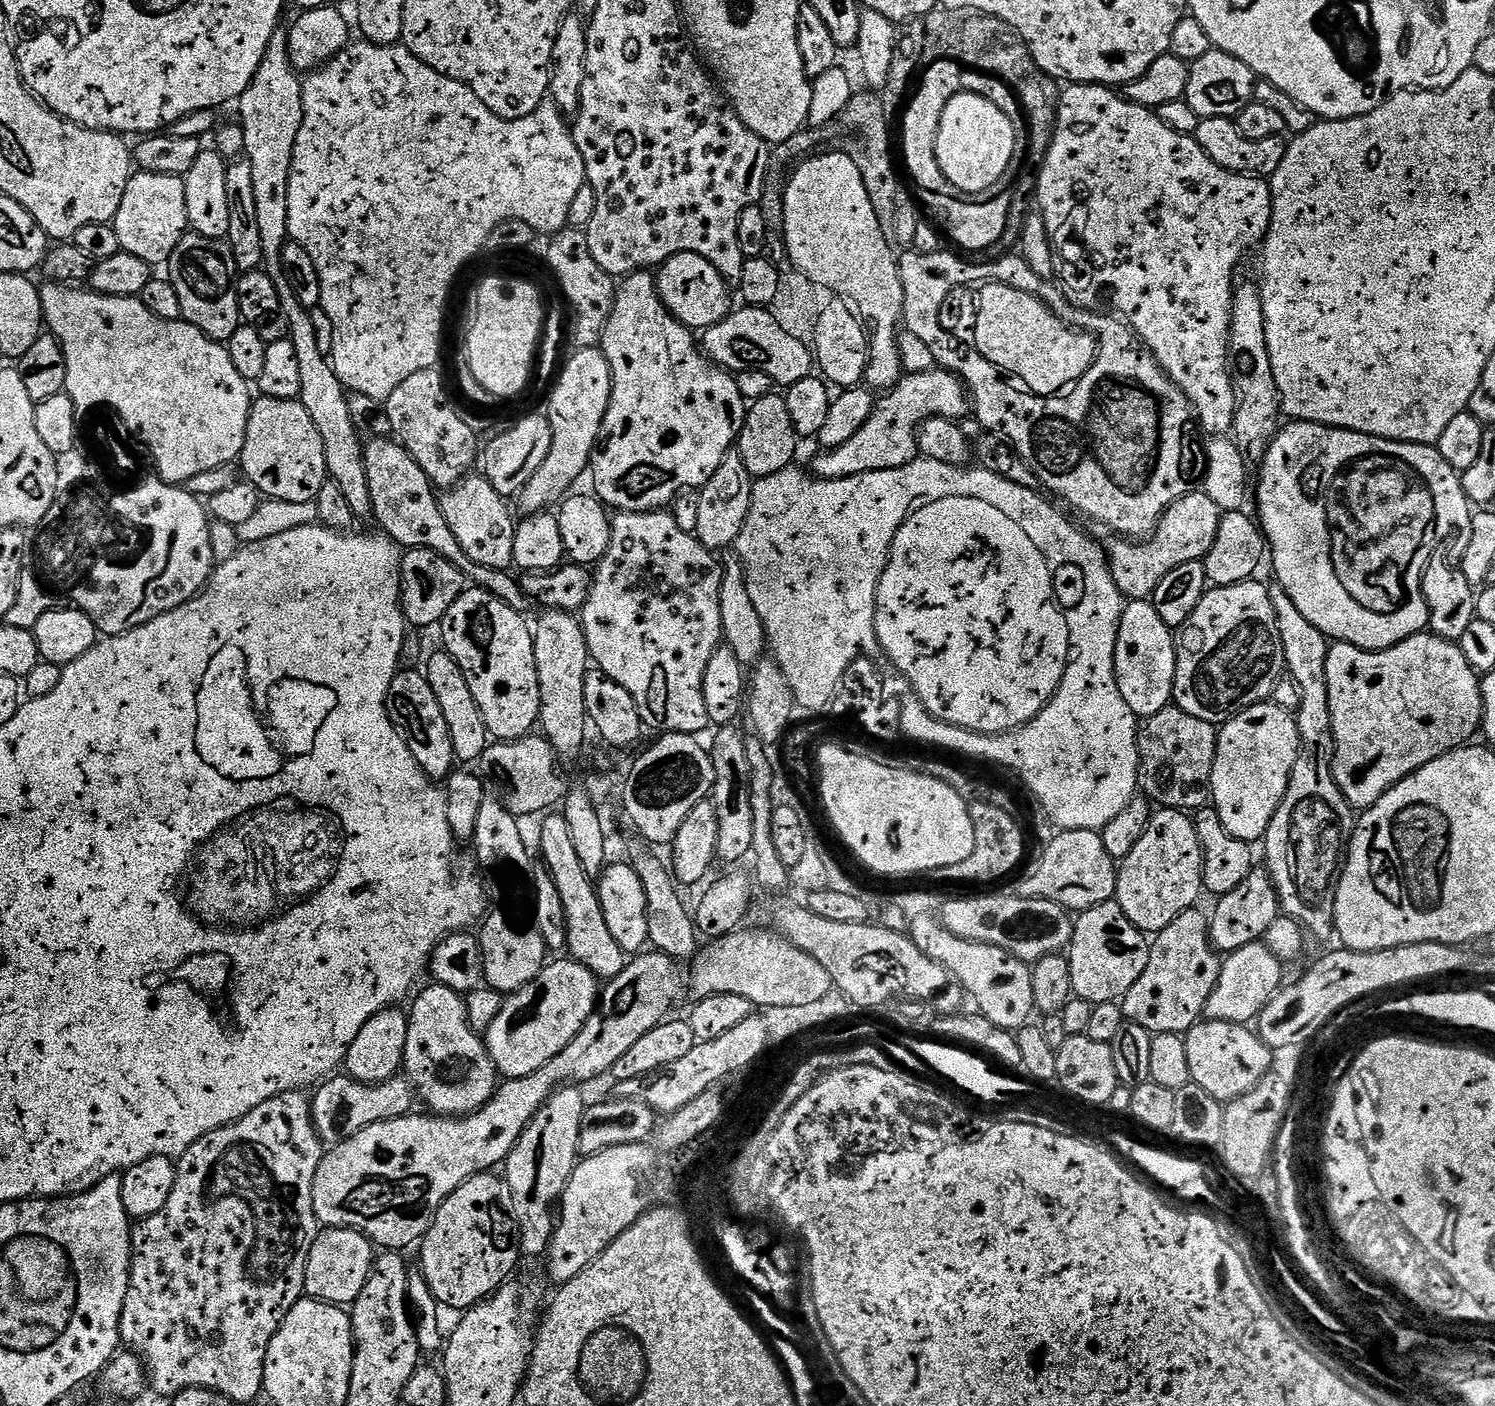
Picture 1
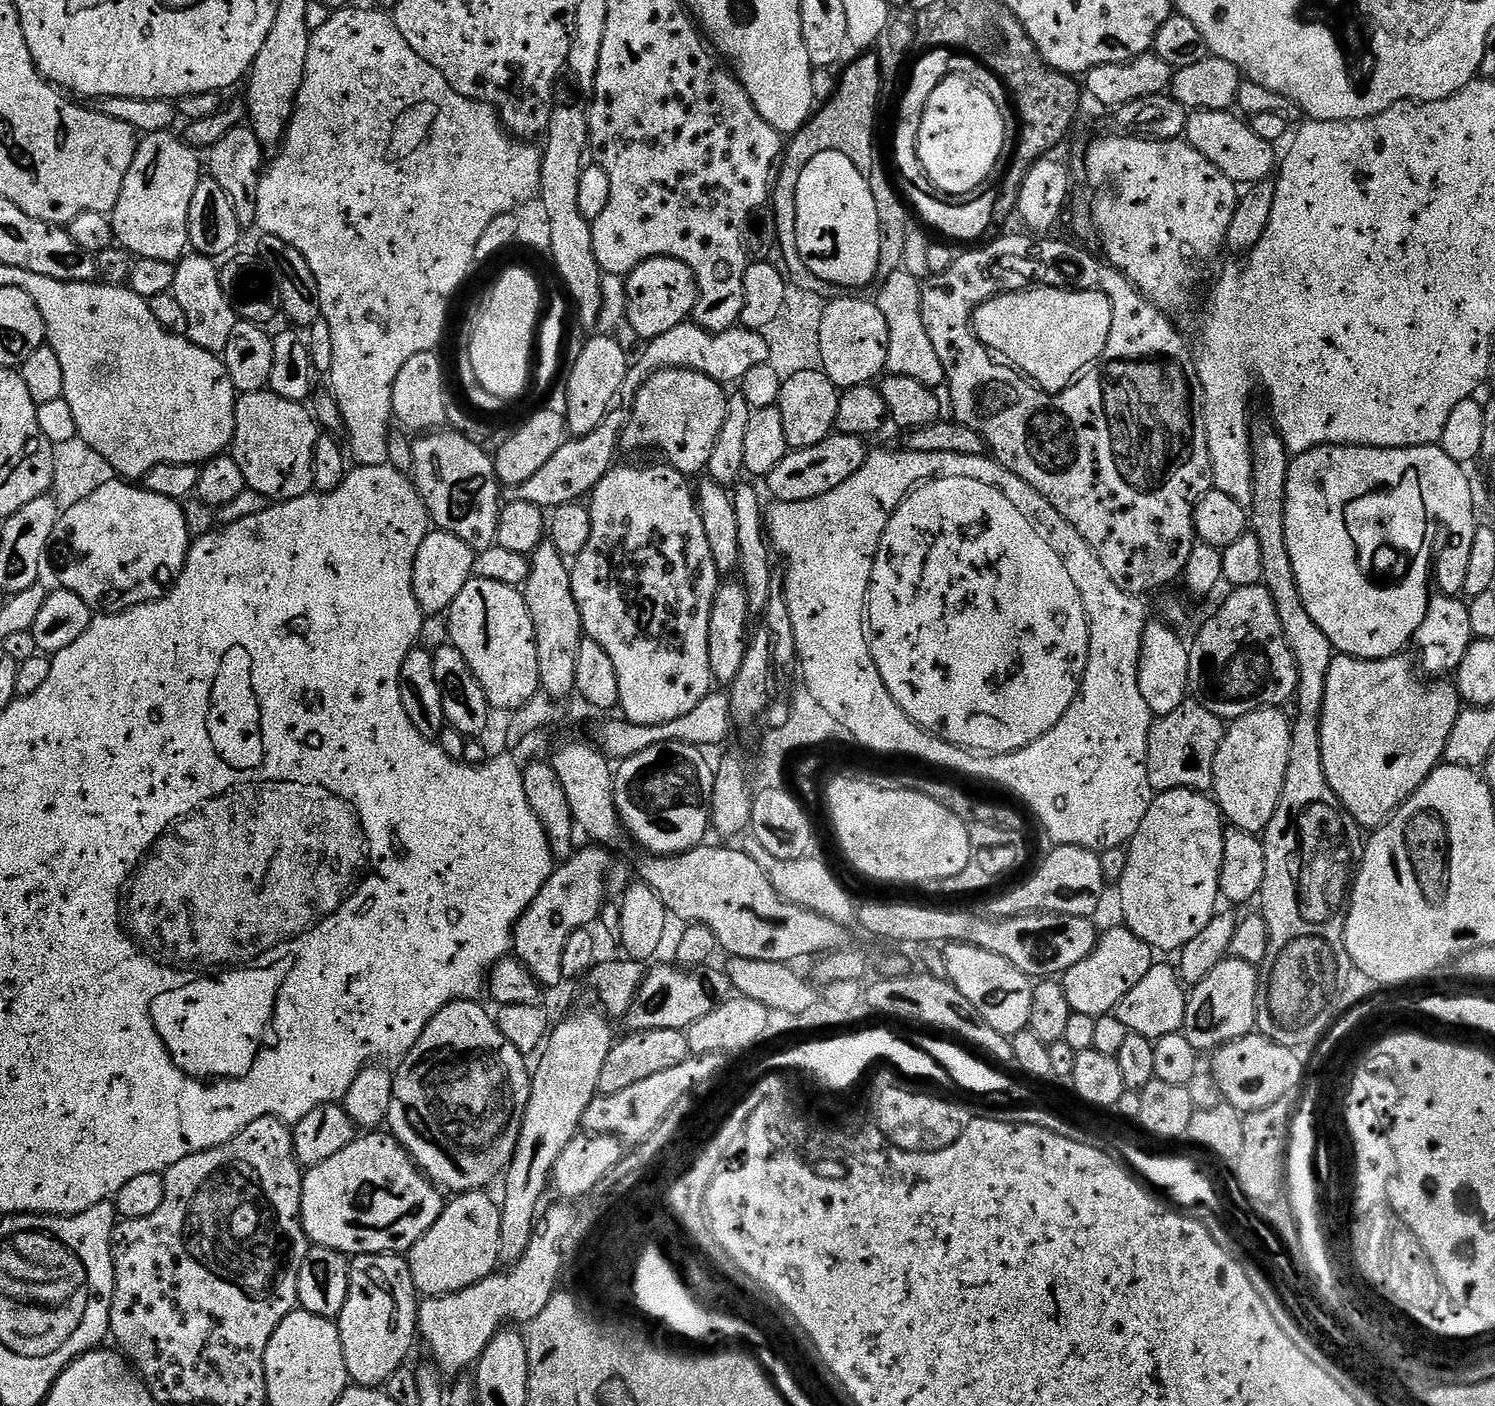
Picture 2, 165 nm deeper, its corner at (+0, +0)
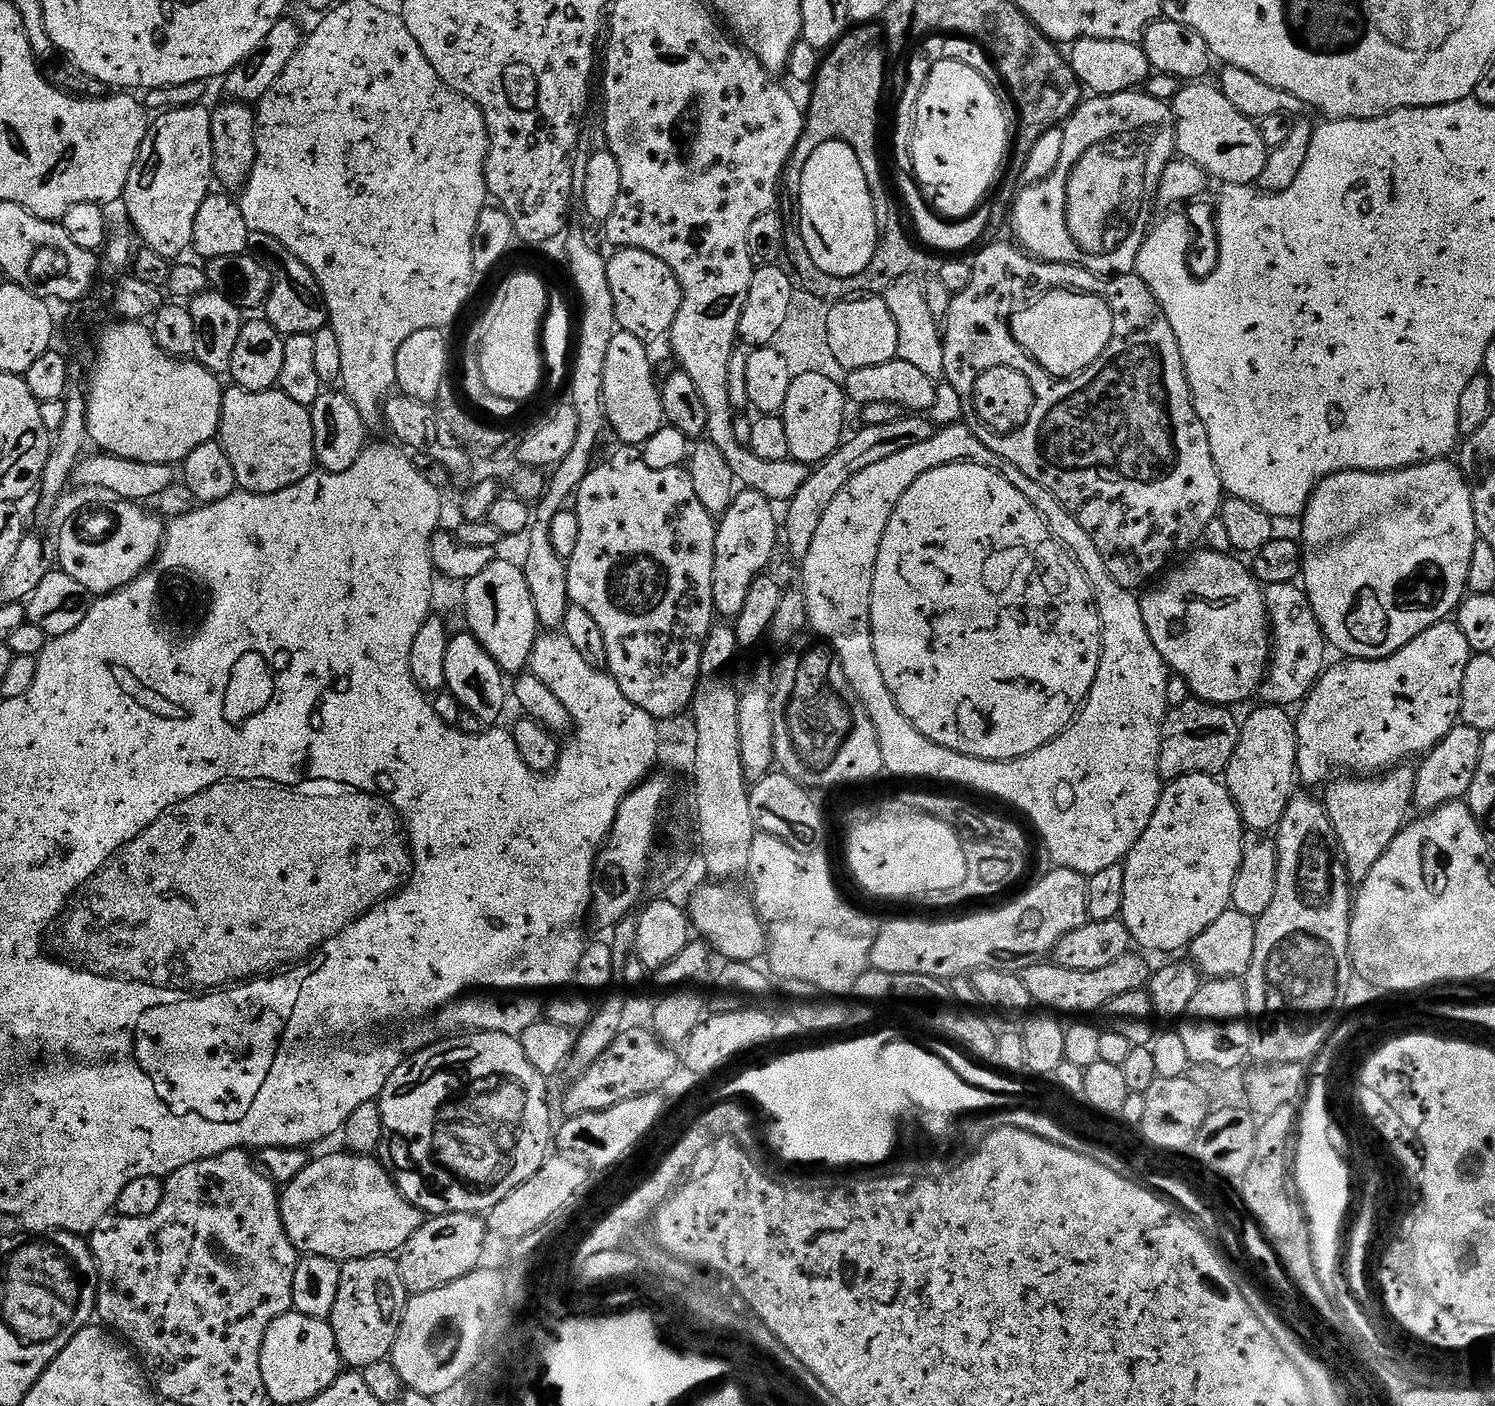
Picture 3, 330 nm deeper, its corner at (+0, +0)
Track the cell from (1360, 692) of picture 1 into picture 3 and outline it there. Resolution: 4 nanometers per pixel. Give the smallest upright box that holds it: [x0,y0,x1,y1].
[1322,766,1415,886]

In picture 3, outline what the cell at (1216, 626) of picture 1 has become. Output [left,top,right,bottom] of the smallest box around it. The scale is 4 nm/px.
[1258,583,1326,706]

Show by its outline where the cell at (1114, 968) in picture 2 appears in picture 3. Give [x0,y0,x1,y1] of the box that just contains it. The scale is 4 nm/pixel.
[1018,954,1153,1018]

